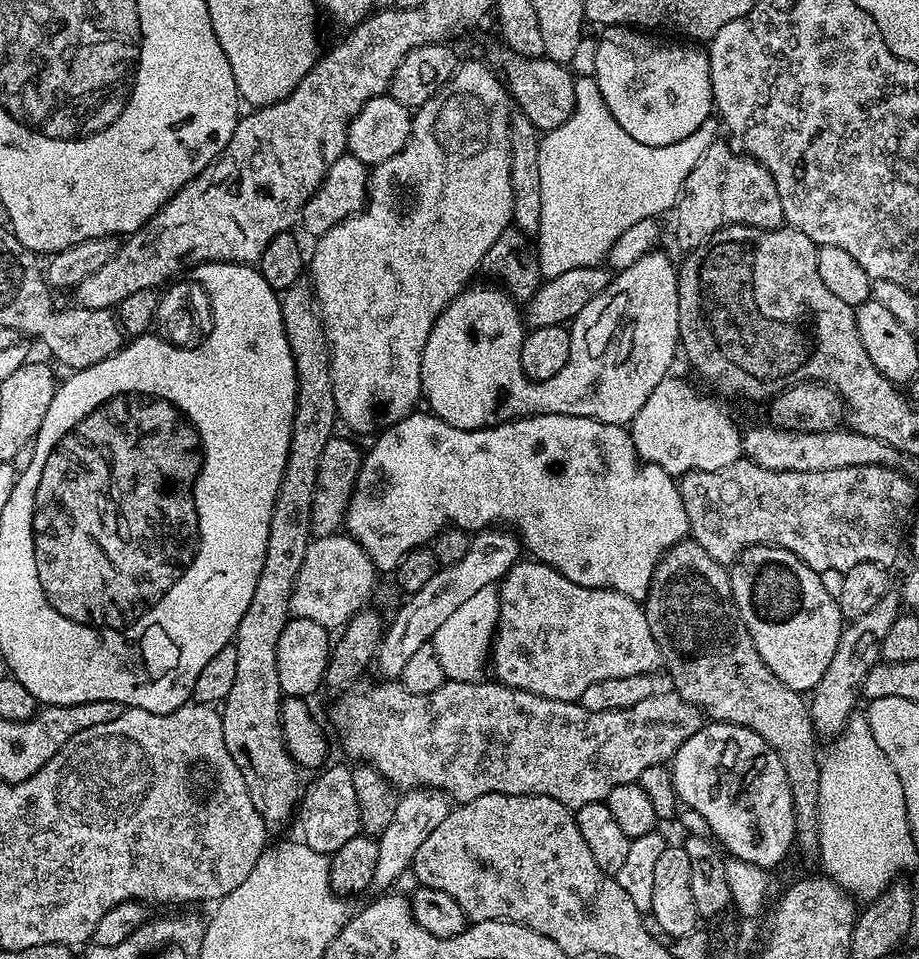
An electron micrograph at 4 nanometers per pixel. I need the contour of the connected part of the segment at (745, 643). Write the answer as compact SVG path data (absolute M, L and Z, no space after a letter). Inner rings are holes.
M685 538L676 543L673 548L665 552L663 558L658 562L658 566L652 575L650 582L650 590L648 596L643 600L644 613L646 614L646 622L650 622L650 634L654 634L654 642L658 642L660 647L660 658L662 661L663 671L668 671L668 676L672 679L671 687L677 692L683 700L696 705L701 709L709 721L719 722L721 724L737 724L743 728L749 728L765 740L766 743L773 748L778 754L778 758L782 762L782 766L786 770L786 778L790 782L790 794L794 802L794 826L796 827L796 838L794 841L795 851L801 852L808 860L813 862L819 861L820 858L820 766L822 763L821 753L816 753L816 743L818 737L814 727L814 721L809 705L806 703L805 697L801 693L791 689L780 681L775 674L766 666L766 662L762 660L762 656L755 649L754 640L750 636L750 631L743 624L743 619L737 613L736 603L732 597L732 587L730 586L730 572L727 567L718 562L714 562L714 558L710 558L710 554L706 554L706 550L702 550L702 546L698 546L698 542L691 538Z

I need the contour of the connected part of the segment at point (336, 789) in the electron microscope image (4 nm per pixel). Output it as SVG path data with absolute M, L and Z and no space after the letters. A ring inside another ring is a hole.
M336 764L325 767L312 785L305 787L298 805L298 820L304 831L302 843L310 846L310 850L321 854L331 854L342 850L350 838L361 835L358 818L358 794L354 794L354 778L352 768ZM321 775L321 776L320 776Z

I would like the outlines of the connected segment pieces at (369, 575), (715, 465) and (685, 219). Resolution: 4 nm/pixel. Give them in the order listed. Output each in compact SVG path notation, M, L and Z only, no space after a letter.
M317 536L308 546L306 558L302 558L302 570L298 570L288 611L295 618L310 618L310 622L318 622L318 626L329 630L343 629L344 625L367 605L364 603L371 598L372 591L376 588L376 576L378 577L378 569L374 566L370 554L366 554L366 550L358 546L353 536Z
M675 378L663 380L654 386L654 394L650 394L642 410L634 414L630 431L636 454L641 461L662 466L662 470L666 470L673 478L684 476L687 472L722 470L722 466L730 466L735 460L741 459L744 450L742 428L732 421L731 414L718 401L703 396L694 385Z
M712 143L698 158L676 198L676 244L683 250L702 246L719 228L731 224L778 228L785 223L778 186L774 186L774 178L763 164L735 147L720 143Z

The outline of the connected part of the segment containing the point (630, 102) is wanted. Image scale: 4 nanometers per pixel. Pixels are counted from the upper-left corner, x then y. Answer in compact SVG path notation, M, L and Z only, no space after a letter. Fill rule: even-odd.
M608 26L601 32L604 33L601 34L600 41L596 44L596 69L594 69L596 85L600 91L600 99L603 107L608 108L610 114L614 114L618 126L622 126L622 130L626 130L626 134L630 134L630 138L634 138L634 142L642 142L646 146L670 146L674 142L682 142L682 138L690 138L690 134L694 134L694 130L698 130L698 126L702 126L710 119L714 112L712 79L710 78L708 54L703 47L693 46L688 42L680 42L684 44L663 44L662 41L655 40L652 37L655 35L649 34L644 30L637 30L632 26Z

